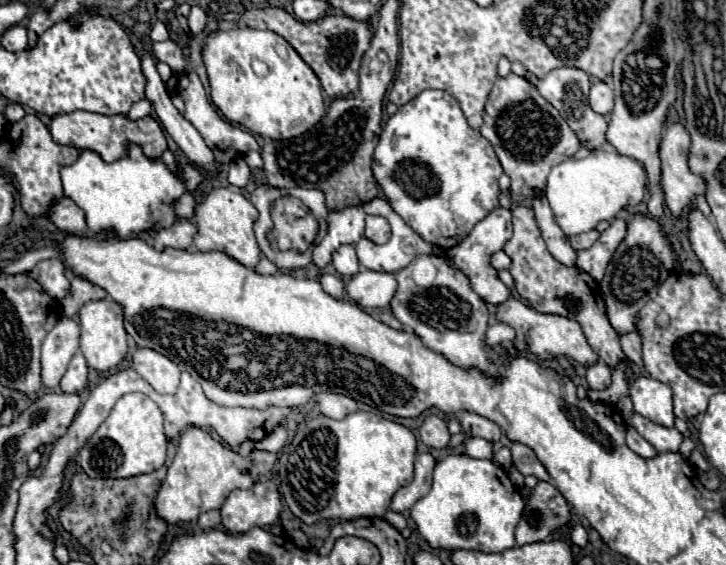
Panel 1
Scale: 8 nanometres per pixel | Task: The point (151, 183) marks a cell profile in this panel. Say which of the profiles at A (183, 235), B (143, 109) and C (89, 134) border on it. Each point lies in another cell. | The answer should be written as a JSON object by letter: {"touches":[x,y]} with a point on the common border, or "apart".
{"A":{"touches":[164,227]},"B":"apart","C":{"touches":[122,157]}}

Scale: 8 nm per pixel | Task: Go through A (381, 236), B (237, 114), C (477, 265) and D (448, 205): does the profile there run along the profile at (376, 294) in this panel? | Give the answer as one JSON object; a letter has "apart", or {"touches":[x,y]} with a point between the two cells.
{"A":"apart","B":"apart","C":"apart","D":"apart"}

